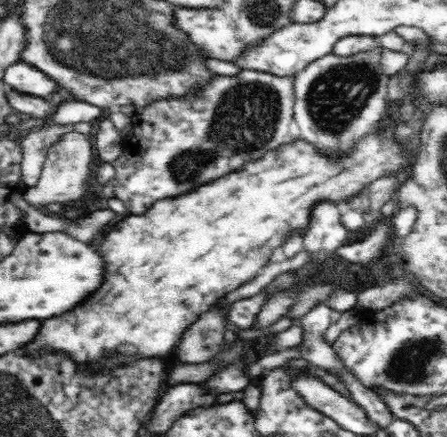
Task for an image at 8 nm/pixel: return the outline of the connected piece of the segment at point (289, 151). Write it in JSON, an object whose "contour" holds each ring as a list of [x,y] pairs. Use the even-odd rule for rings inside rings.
{"contour":[[[372,133],[364,137],[348,157],[338,161],[318,153],[314,146],[299,137],[245,163],[238,171],[185,190],[181,196],[154,201],[146,213],[118,217],[120,221],[104,233],[106,237],[98,247],[106,269],[106,283],[72,311],[42,321],[38,337],[22,351],[26,355],[40,355],[40,351],[64,353],[80,365],[90,365],[85,369],[92,371],[95,377],[104,376],[122,365],[132,365],[142,357],[168,356],[184,331],[202,313],[211,311],[227,294],[257,276],[292,229],[308,227],[310,207],[316,201],[331,199],[347,204],[346,199],[354,193],[357,197],[370,181],[384,173],[406,169],[408,153],[392,139],[392,133],[388,133],[386,139]]]}

